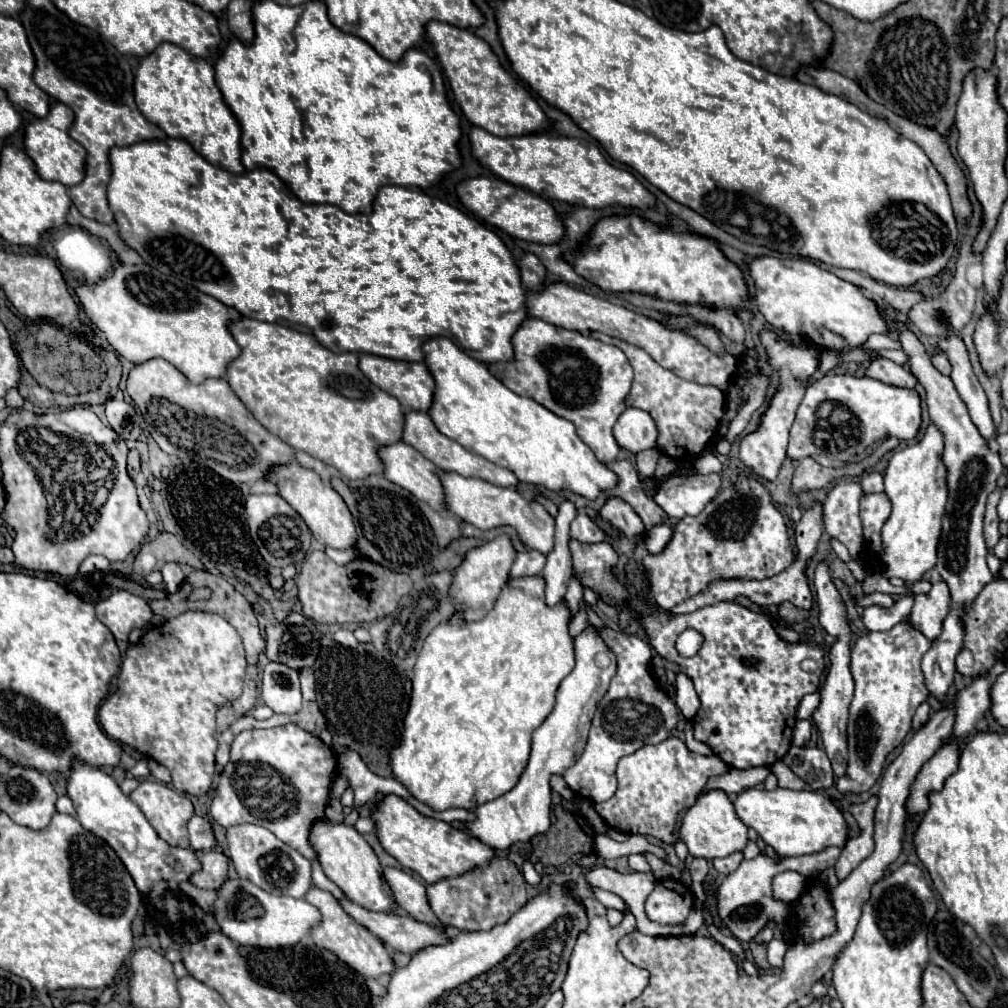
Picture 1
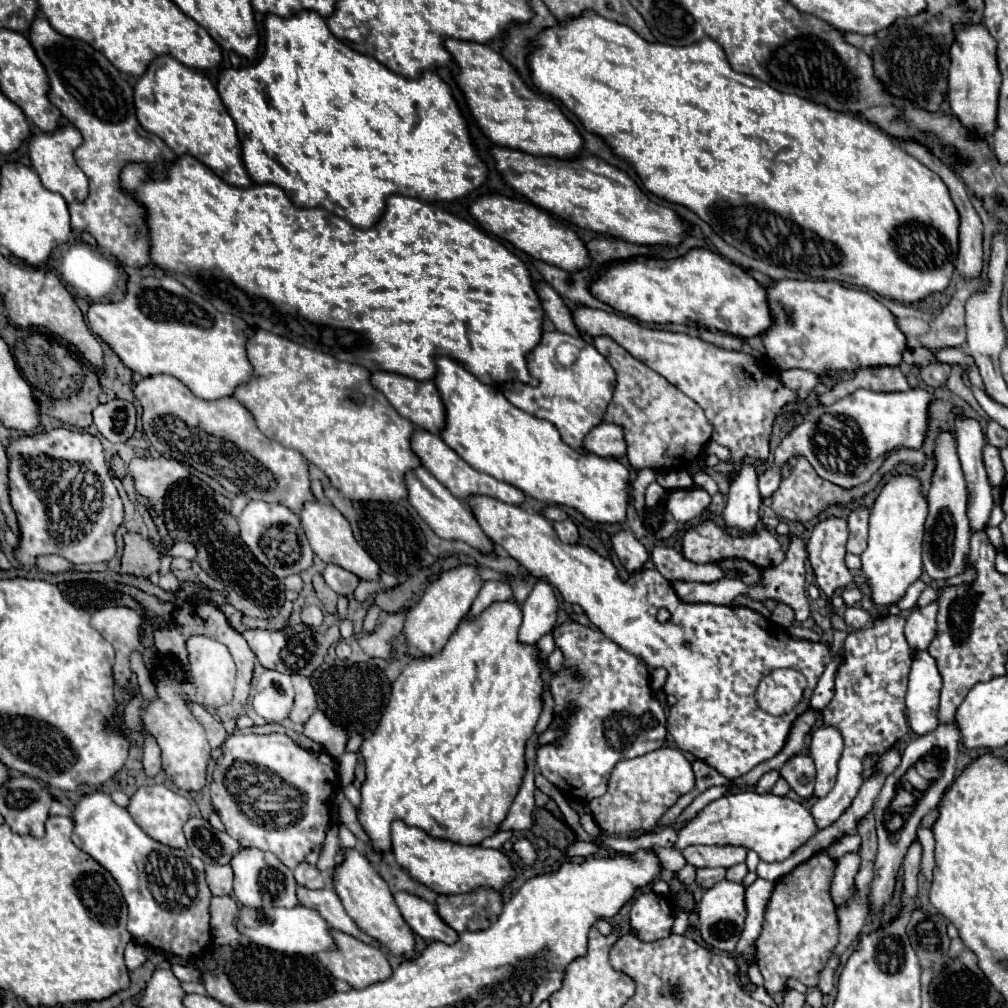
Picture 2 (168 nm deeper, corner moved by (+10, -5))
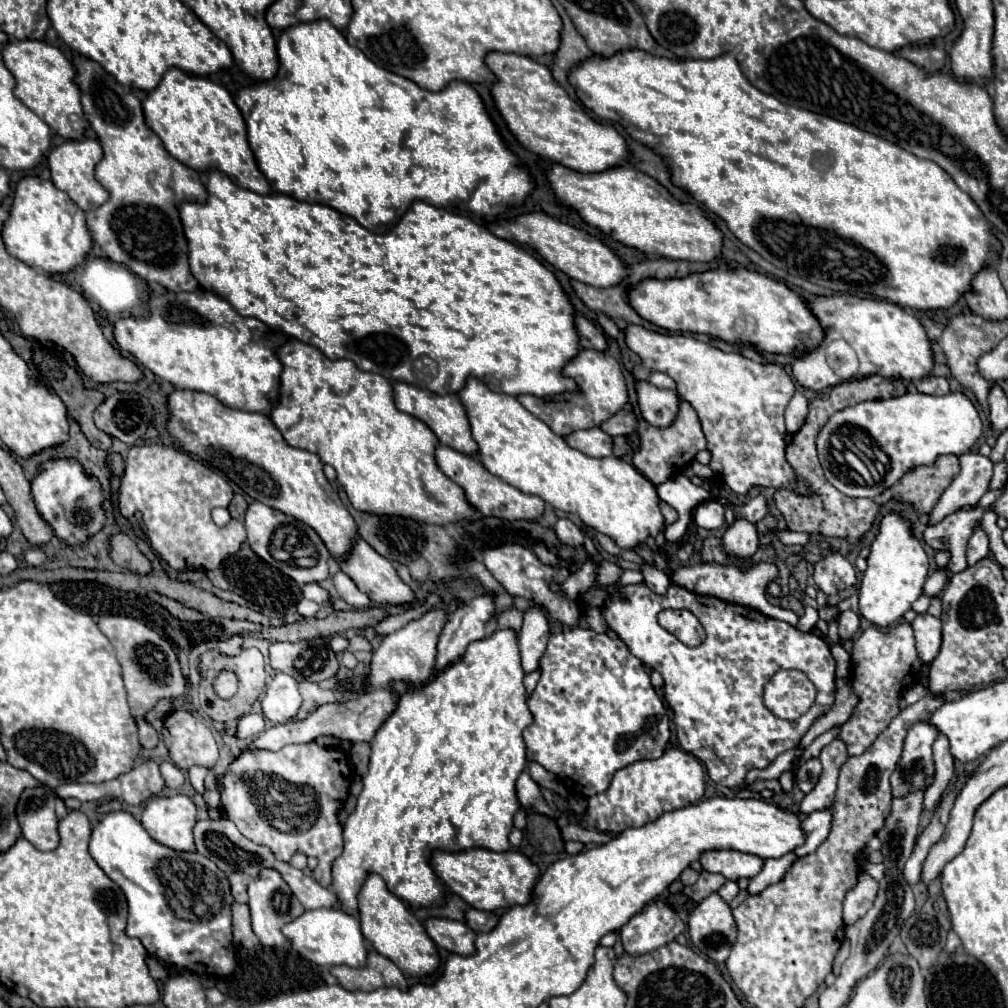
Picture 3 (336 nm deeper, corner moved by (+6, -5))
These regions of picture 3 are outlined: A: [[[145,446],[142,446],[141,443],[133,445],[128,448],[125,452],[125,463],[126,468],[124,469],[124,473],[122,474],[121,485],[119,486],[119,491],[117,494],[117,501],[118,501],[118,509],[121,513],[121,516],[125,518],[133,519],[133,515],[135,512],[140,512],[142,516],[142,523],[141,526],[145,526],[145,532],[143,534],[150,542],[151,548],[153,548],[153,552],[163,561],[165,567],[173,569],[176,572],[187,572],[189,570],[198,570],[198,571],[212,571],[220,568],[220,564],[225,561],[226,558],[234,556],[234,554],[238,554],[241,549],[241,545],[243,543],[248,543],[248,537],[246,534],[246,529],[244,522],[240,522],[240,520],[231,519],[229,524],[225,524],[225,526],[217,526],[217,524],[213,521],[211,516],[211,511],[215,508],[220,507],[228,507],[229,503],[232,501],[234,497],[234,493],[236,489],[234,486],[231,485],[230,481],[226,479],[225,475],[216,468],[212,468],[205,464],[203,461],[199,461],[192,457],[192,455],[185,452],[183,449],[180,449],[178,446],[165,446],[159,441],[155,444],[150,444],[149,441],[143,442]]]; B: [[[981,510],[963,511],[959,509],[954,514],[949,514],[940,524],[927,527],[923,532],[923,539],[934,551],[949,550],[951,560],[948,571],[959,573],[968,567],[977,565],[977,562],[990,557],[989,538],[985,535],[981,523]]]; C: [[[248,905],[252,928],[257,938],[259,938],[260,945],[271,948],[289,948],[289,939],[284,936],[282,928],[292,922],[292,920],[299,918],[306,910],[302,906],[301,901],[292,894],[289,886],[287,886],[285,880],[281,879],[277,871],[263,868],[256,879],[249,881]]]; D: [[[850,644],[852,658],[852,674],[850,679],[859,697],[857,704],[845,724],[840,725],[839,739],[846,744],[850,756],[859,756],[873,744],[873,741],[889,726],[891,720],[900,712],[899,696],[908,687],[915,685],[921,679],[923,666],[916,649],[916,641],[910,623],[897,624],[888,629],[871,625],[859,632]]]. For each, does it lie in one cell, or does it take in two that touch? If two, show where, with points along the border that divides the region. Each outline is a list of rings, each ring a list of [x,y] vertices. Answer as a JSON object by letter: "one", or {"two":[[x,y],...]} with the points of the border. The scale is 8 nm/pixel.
{"A":"one","B":{"two":[[978,525],[970,535],[965,549],[965,562],[968,566]]},"C":"one","D":"one"}

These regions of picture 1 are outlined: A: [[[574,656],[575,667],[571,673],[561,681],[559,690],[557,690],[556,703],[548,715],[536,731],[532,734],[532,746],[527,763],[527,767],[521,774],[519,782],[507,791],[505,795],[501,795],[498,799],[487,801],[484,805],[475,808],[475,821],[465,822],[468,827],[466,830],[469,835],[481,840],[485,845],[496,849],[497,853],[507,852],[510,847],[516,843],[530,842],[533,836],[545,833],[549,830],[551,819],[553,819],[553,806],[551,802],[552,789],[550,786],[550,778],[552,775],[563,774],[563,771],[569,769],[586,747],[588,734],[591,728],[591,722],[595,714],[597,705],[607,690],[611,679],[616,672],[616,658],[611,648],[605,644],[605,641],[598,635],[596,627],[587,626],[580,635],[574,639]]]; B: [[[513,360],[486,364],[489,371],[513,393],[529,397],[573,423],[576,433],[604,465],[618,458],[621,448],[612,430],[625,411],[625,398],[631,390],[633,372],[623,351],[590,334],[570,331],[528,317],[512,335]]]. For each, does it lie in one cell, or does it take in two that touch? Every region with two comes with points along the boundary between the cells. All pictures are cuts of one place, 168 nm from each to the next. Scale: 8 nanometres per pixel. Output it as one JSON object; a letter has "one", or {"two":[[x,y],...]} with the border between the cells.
{"A":"one","B":"one"}

